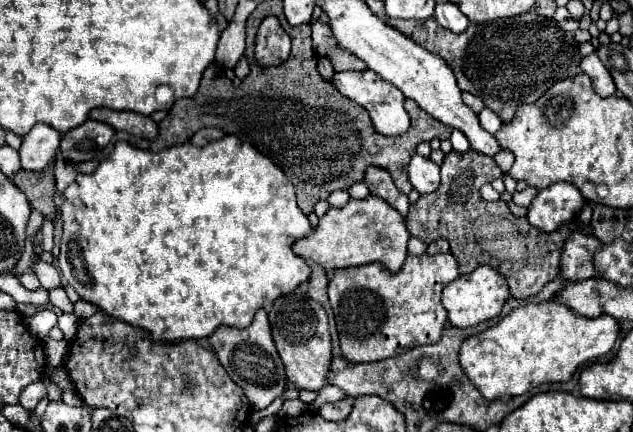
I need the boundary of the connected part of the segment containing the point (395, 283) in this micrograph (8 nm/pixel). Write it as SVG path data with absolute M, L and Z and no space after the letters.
M451 252L445 254L421 254L409 256L399 272L387 272L387 268L379 262L335 270L329 278L329 300L335 312L341 350L347 360L355 362L379 362L391 356L399 356L413 346L435 344L441 336L441 330L447 322L447 312L441 304L443 288L459 276L459 264Z

